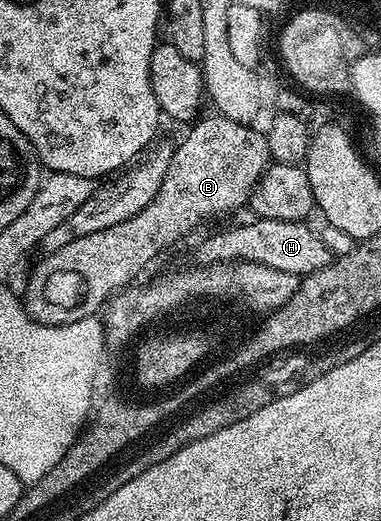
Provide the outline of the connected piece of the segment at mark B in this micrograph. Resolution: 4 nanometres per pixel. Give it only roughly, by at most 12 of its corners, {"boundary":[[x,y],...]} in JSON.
{"boundary":[[219,112],[143,212],[43,255],[35,322],[99,315],[167,246],[249,205],[267,133]]}

